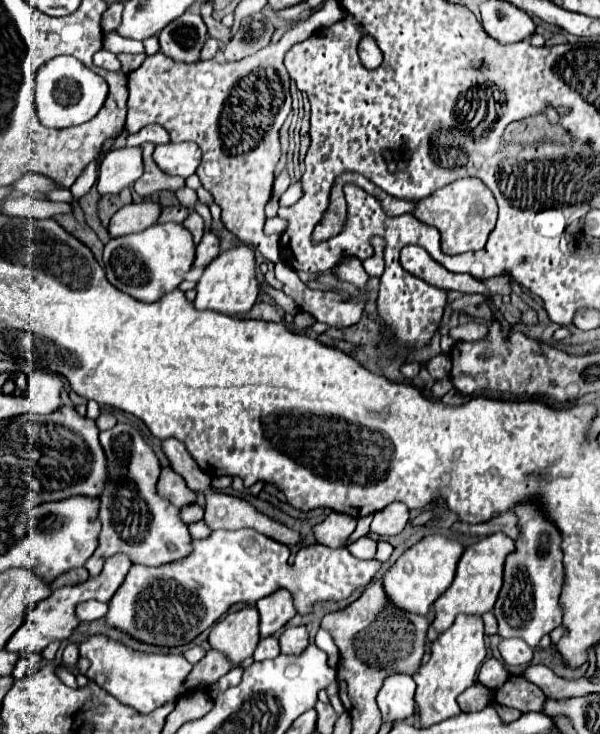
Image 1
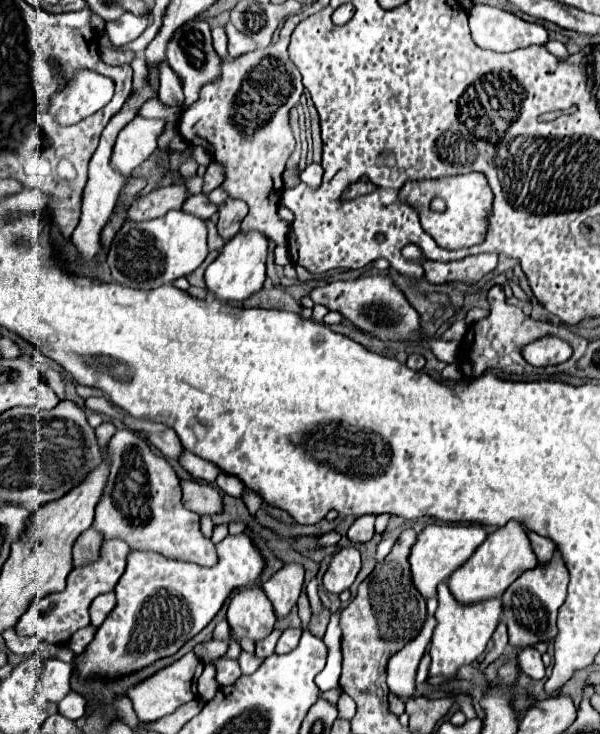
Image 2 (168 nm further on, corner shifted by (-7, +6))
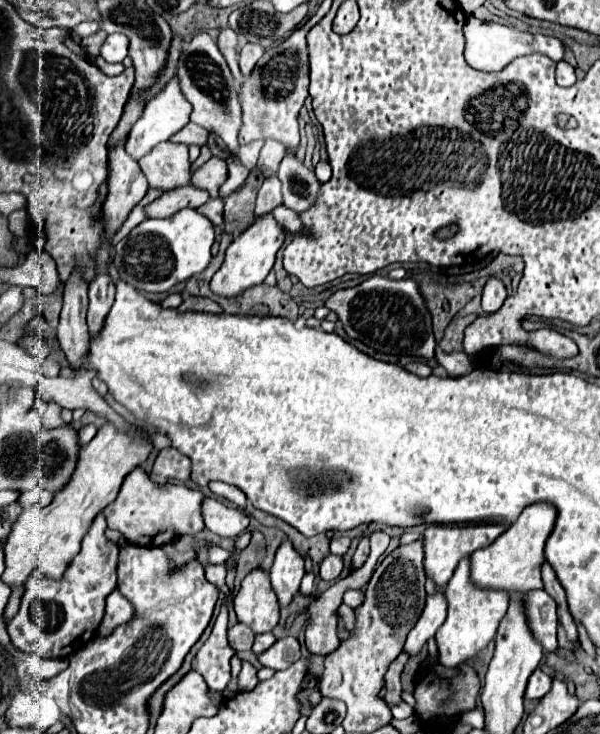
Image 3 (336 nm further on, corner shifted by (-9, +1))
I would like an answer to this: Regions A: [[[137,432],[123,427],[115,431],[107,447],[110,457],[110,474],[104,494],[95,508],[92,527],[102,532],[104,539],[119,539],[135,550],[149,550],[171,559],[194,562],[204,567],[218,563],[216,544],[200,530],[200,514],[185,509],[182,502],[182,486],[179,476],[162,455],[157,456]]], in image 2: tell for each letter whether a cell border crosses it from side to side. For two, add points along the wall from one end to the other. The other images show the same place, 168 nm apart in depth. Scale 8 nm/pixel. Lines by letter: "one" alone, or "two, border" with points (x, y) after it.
A: one

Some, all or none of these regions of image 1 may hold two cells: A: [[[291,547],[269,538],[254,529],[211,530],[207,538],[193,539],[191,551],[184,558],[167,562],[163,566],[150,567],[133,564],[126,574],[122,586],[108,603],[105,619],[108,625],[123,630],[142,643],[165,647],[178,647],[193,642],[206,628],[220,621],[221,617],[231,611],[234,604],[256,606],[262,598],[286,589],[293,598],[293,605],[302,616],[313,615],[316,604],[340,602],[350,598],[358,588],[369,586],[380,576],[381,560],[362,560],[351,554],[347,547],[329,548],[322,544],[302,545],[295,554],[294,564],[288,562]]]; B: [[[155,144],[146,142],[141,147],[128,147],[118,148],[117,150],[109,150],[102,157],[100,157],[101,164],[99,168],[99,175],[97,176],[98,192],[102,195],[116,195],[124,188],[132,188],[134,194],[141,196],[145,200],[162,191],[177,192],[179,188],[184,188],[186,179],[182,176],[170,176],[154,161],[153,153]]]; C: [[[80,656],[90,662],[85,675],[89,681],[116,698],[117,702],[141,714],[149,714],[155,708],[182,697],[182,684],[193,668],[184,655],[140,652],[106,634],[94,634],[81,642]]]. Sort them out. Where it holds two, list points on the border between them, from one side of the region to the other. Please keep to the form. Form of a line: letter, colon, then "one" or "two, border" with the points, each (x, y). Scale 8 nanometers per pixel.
A: one
B: two, border (141, 147), (143, 171), (132, 187)
C: one

